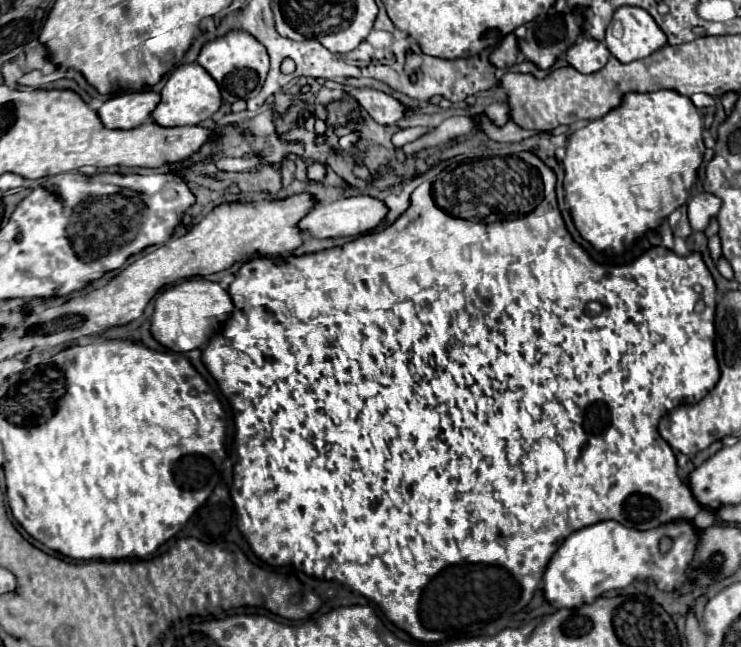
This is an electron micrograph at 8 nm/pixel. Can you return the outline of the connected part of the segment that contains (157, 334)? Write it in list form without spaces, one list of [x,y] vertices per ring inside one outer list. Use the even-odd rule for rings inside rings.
[[[190,279],[172,285],[170,289],[158,293],[152,313],[152,337],[176,353],[186,353],[208,343],[212,329],[216,331],[232,313],[234,305],[226,289],[218,283],[206,279]]]

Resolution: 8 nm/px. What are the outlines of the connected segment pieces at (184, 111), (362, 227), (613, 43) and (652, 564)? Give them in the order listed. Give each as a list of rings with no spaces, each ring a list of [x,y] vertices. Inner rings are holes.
[[[198,63],[180,65],[166,81],[162,89],[162,101],[152,111],[152,119],[162,127],[178,127],[178,125],[198,125],[210,119],[222,105],[222,95],[218,91],[218,83],[198,67]]]
[[[358,195],[358,197],[348,197],[348,199],[340,199],[334,203],[326,203],[326,205],[318,205],[314,211],[310,211],[310,215],[306,215],[300,223],[302,231],[308,231],[310,235],[324,239],[324,237],[358,237],[364,233],[374,231],[388,215],[388,207],[384,201],[370,197],[370,195]]]
[[[620,7],[614,13],[624,25],[624,35],[616,39],[612,35],[612,25],[606,31],[606,47],[620,63],[632,63],[644,59],[666,45],[664,31],[656,25],[648,11],[640,7]]]
[[[616,521],[584,527],[574,531],[552,555],[544,573],[544,599],[554,609],[578,609],[594,603],[606,591],[628,587],[636,579],[654,579],[658,589],[672,591],[678,581],[686,579],[684,571],[694,555],[696,543],[698,529],[688,521],[668,523],[654,531],[634,531]],[[662,537],[672,539],[672,549],[666,555],[658,551]]]

